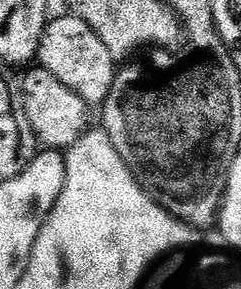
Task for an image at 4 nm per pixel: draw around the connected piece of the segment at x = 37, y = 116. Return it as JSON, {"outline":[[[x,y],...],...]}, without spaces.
{"outline":[[[35,65],[23,74],[26,75],[23,78],[21,75],[20,93],[37,145],[47,150],[69,150],[84,137],[88,129],[86,121],[92,114],[91,107],[84,100],[80,100],[80,96],[76,96],[72,88],[60,84],[60,80],[56,80],[56,76],[52,76],[52,72],[48,72],[43,66]]]}

